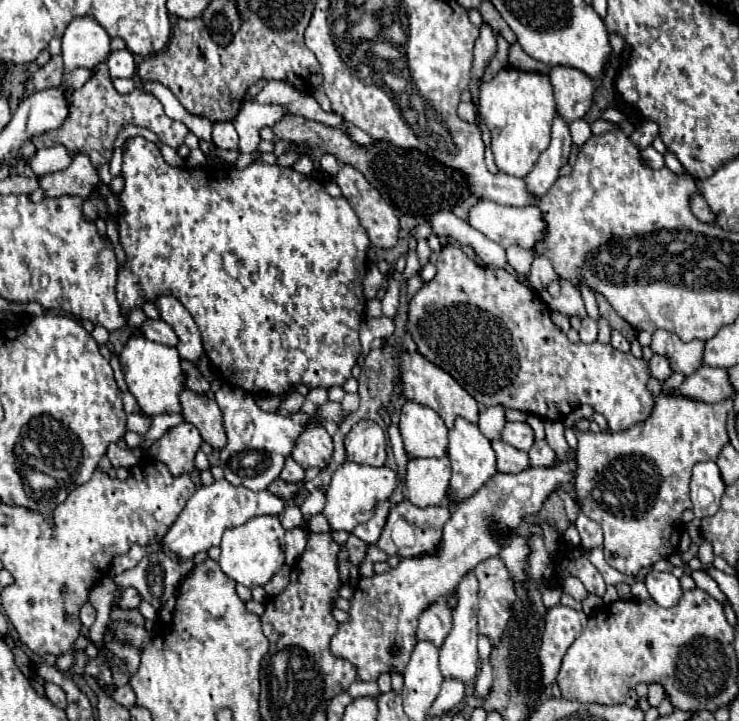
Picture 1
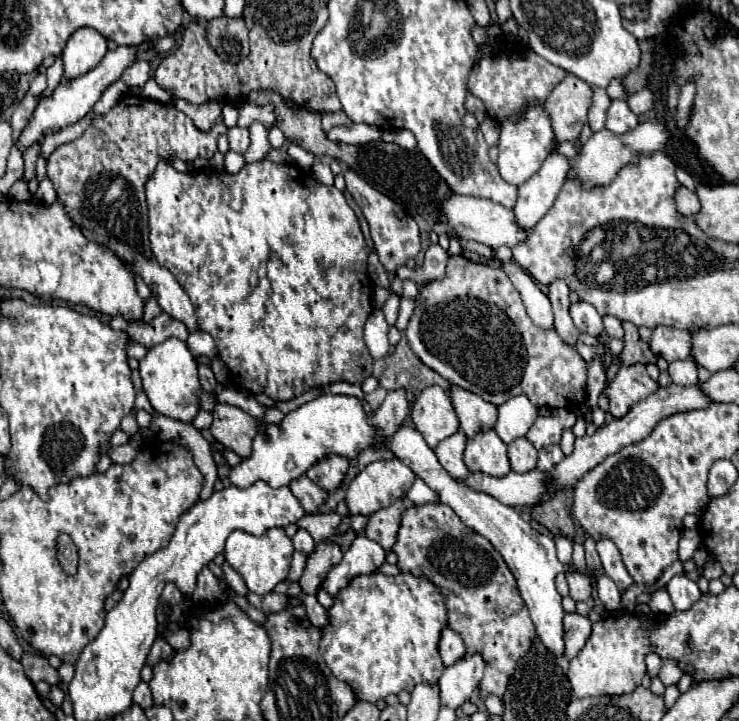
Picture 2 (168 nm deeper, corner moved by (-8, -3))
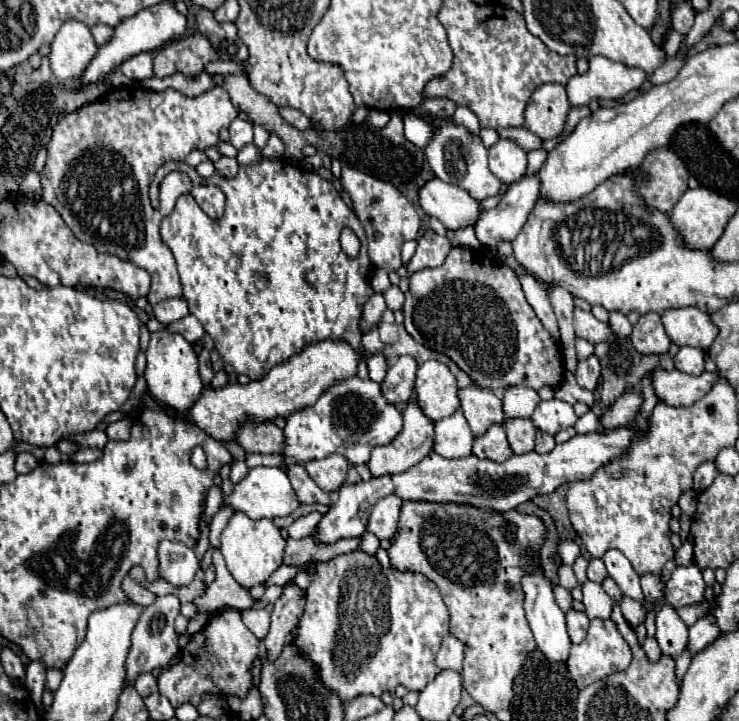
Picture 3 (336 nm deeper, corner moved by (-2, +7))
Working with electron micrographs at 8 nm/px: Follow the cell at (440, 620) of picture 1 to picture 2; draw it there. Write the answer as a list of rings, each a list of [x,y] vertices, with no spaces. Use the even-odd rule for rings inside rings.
[[[445,628],[441,632],[439,652],[441,652],[441,658],[443,658],[445,666],[457,664],[465,656],[465,646],[463,646],[461,636],[457,636],[457,632],[453,632],[451,628]]]

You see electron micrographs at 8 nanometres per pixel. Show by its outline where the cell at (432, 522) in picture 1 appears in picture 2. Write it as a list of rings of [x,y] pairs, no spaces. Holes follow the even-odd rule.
[[[441,502],[411,506],[405,510],[393,552],[399,558],[397,566],[401,572],[409,572],[409,574],[421,576],[421,578],[425,576],[427,580],[431,580],[437,586],[437,590],[445,598],[449,628],[455,630],[463,638],[467,654],[479,652],[483,656],[485,674],[479,682],[479,698],[485,700],[487,696],[497,696],[499,700],[503,700],[503,694],[507,690],[509,678],[515,672],[517,662],[533,646],[535,628],[533,628],[533,622],[529,620],[525,602],[519,596],[515,576],[507,568],[501,554],[493,548],[493,544],[489,540],[485,540],[481,534],[473,532],[467,524],[463,524],[453,508],[449,508],[447,504],[441,504]]]

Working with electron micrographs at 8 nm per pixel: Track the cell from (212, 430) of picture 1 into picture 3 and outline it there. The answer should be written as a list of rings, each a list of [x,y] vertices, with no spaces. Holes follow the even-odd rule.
[[[245,422],[235,434],[235,442],[245,452],[275,454],[283,448],[283,432],[273,422]]]

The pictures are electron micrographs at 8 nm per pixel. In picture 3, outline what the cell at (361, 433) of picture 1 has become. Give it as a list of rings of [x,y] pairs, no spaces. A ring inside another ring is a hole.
[[[399,356],[397,360],[391,362],[387,376],[381,382],[381,390],[387,402],[391,402],[393,406],[407,404],[407,400],[413,394],[415,372],[417,372],[417,364],[411,356]]]

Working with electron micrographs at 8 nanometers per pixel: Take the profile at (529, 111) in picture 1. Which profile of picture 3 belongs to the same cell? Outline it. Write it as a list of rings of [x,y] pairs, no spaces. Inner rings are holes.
[[[499,140],[489,148],[489,168],[505,184],[519,180],[527,170],[527,152],[515,140]]]

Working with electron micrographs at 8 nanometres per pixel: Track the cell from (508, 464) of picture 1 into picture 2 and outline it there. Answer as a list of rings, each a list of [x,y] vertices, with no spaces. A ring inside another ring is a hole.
[[[517,438],[509,444],[509,462],[515,472],[529,472],[537,464],[537,450],[527,438]]]

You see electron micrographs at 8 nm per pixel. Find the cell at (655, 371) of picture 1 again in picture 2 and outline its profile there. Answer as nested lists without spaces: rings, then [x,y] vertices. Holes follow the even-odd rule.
[[[677,360],[669,364],[669,374],[675,384],[681,386],[697,386],[697,364],[695,360]]]

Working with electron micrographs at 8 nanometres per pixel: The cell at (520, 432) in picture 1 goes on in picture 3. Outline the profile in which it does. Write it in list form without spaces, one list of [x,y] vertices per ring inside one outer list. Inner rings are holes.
[[[553,398],[553,400],[537,404],[531,416],[531,422],[537,430],[547,430],[547,434],[557,434],[559,430],[575,426],[577,416],[571,404]]]

